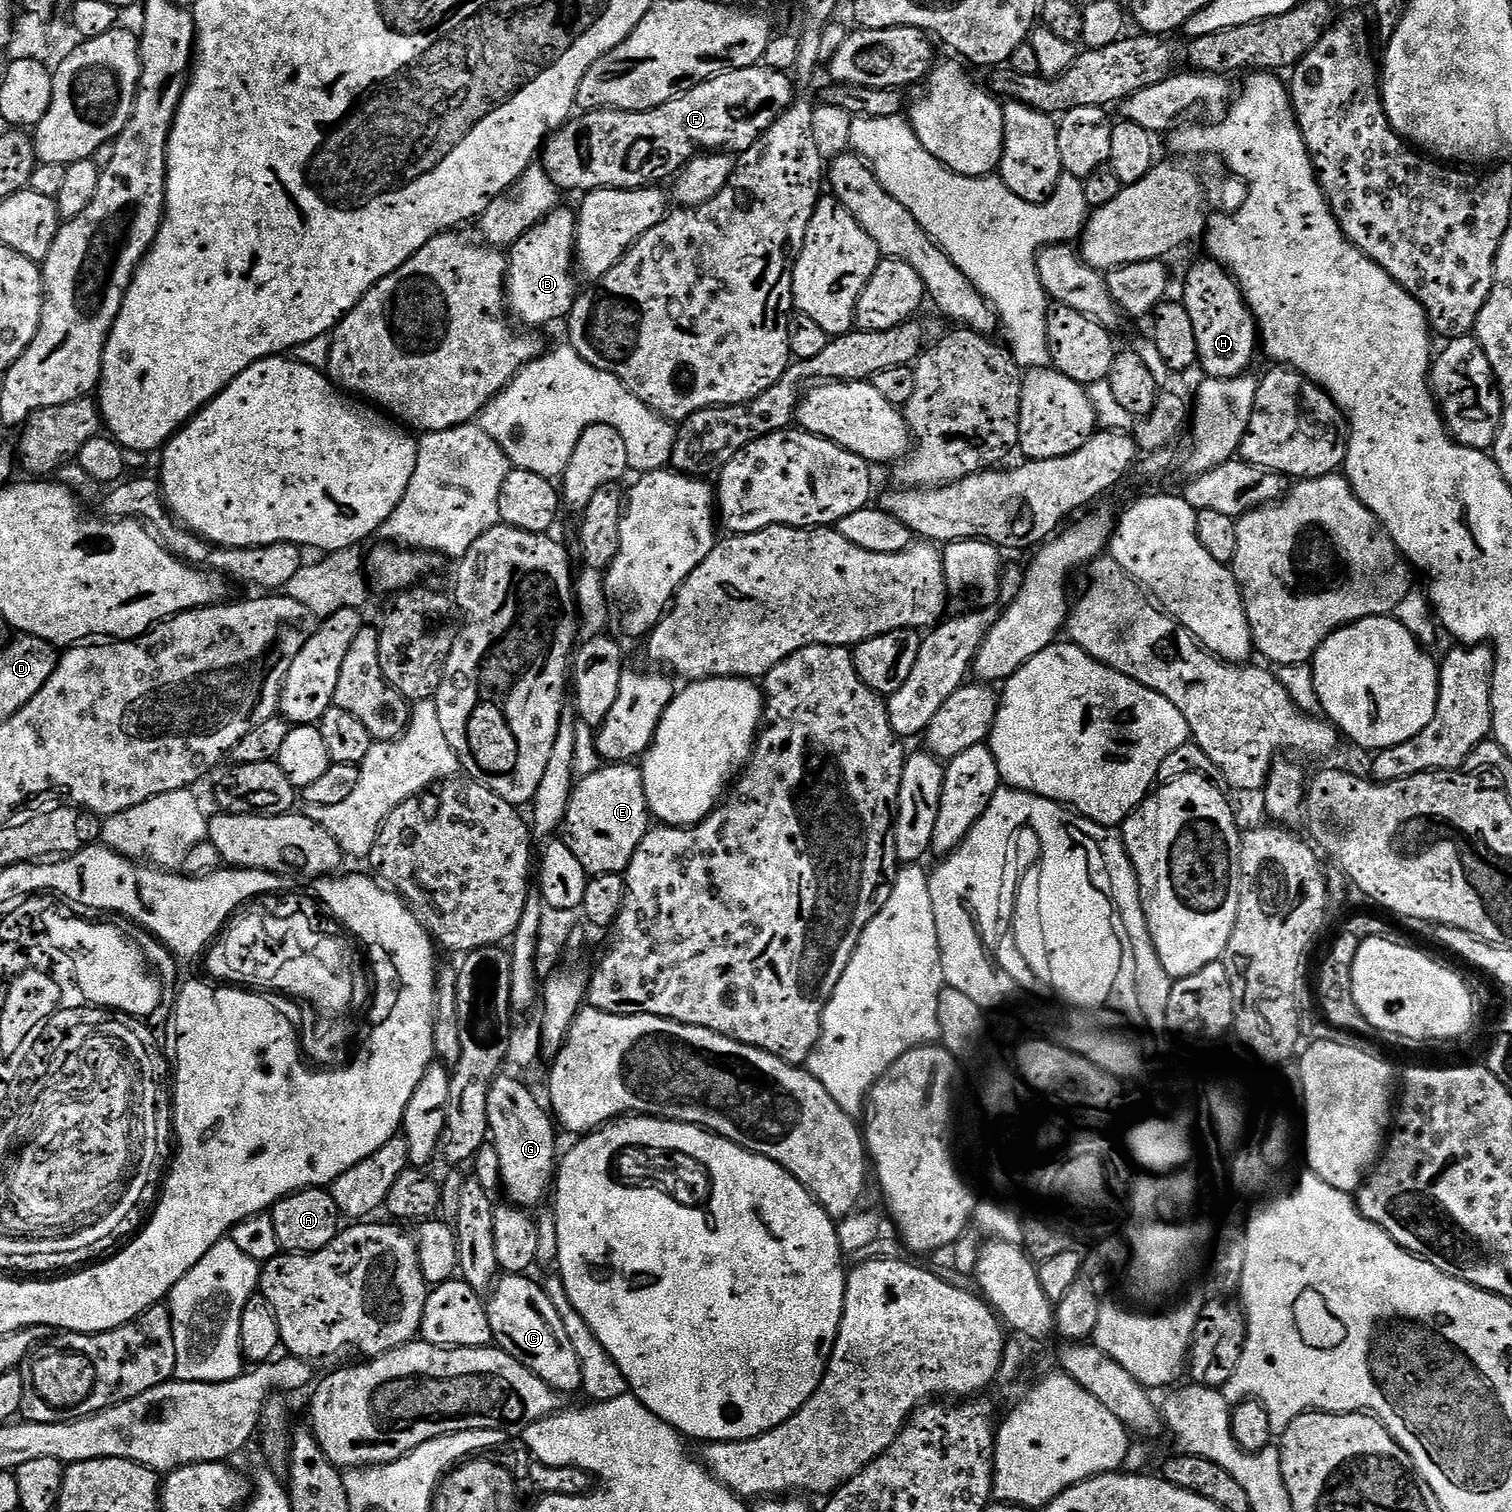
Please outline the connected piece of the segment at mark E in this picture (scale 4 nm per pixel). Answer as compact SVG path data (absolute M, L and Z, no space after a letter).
M608 762L594 774L575 781L563 827L568 828L568 849L582 862L589 877L625 873L650 827L650 813L643 790L643 775L632 762Z

